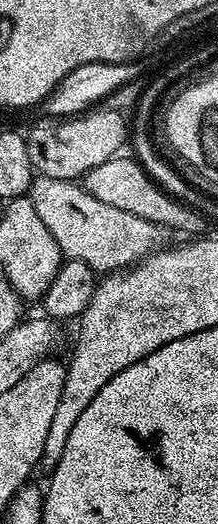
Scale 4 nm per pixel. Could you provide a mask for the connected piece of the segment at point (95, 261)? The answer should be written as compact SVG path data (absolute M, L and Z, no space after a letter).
M38 177L33 180L28 197L34 202L36 213L40 213L40 219L44 221L44 225L48 225L48 229L56 237L63 256L67 260L75 259L86 262L95 273L121 271L137 263L139 259L146 258L159 246L159 224L150 223L144 217L136 217L124 209L116 209L116 205L104 205L104 201L96 201L96 197L89 195L86 188L77 182L68 179Z

